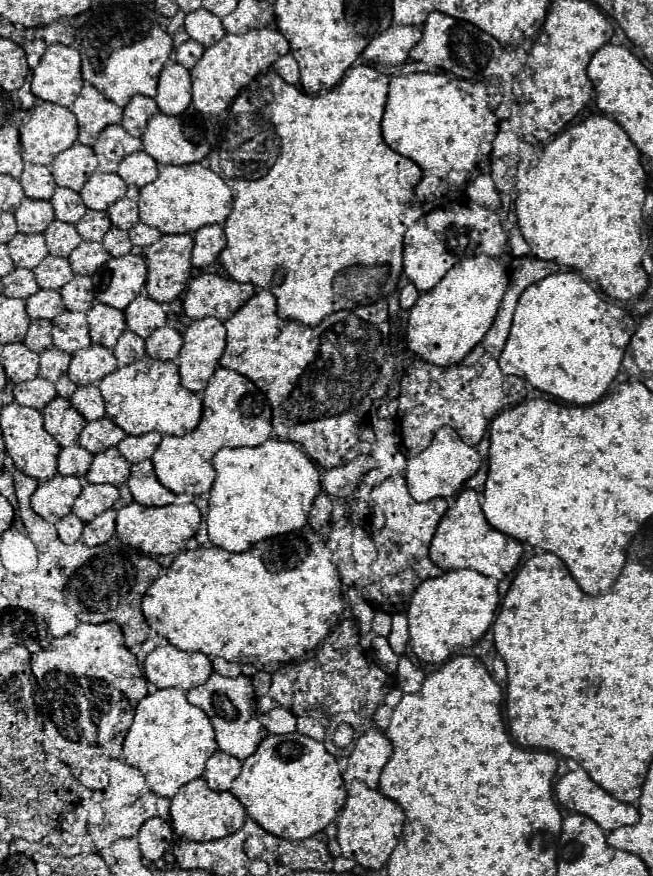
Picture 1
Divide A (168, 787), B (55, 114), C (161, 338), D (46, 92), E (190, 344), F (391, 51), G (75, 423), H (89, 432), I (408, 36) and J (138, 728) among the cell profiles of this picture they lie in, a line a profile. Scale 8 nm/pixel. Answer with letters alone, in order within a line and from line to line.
A J
B
C
D
E
F I
G
H

